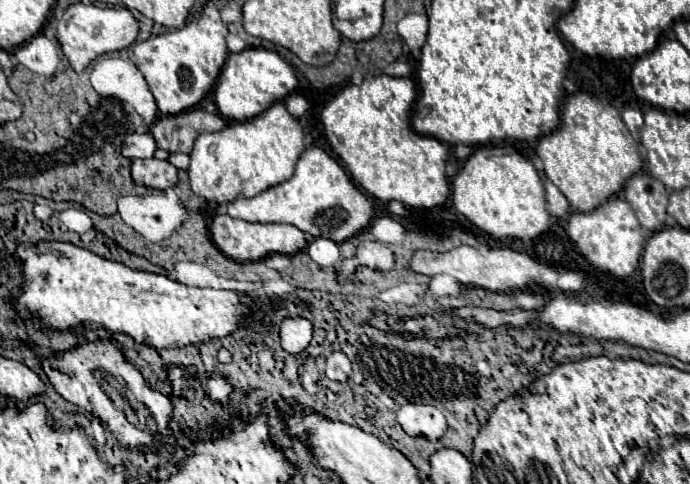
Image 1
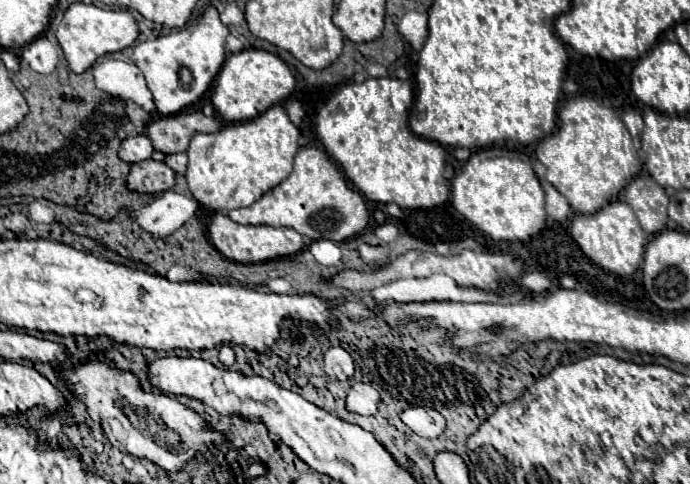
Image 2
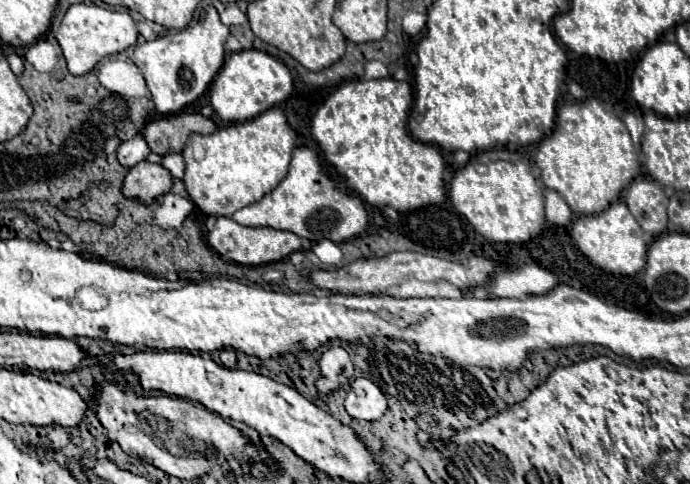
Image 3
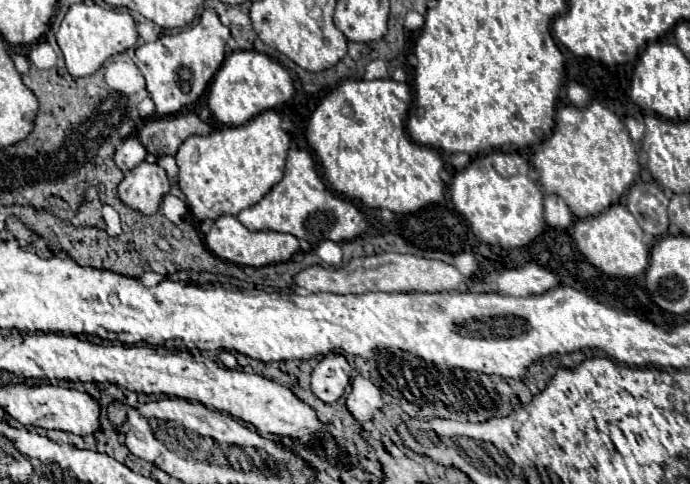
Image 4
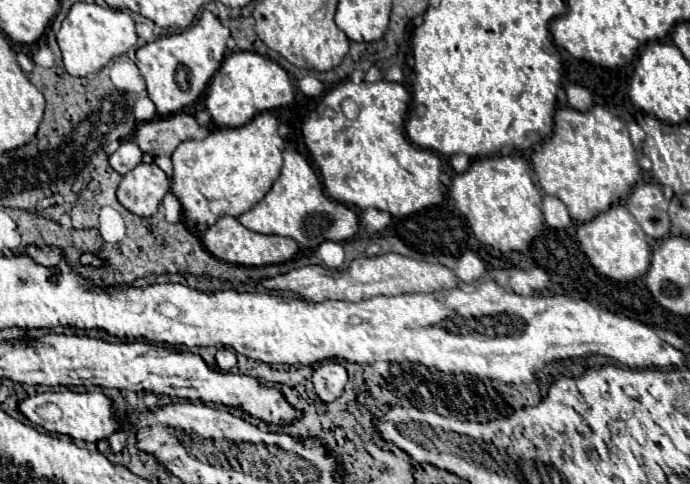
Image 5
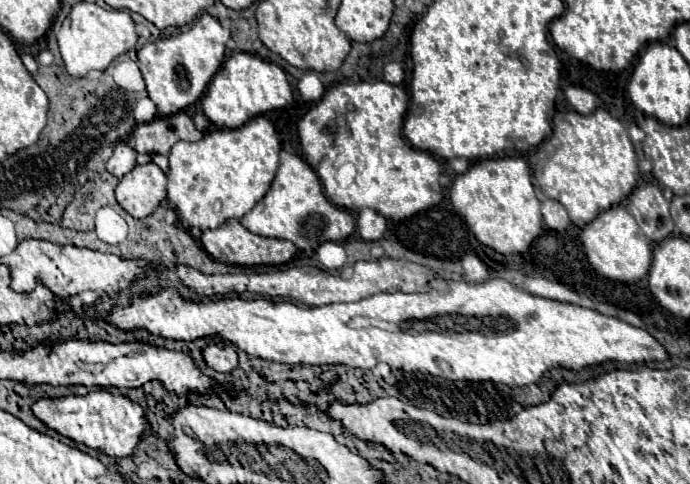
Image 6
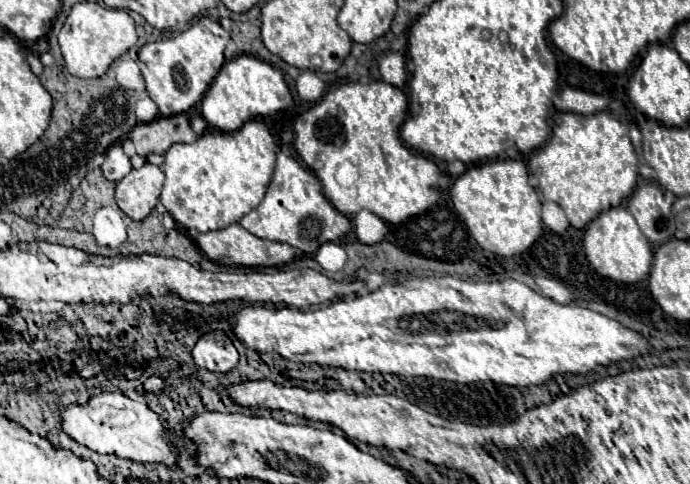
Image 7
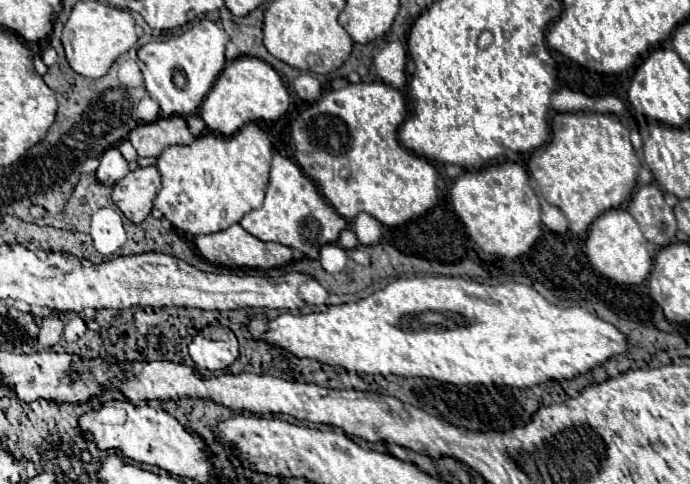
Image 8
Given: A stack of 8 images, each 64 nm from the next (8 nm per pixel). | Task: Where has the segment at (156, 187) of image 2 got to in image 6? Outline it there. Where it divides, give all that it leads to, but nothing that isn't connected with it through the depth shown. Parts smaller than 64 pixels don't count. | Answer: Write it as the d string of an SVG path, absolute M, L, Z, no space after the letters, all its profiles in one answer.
M154 164L136 166L116 186L118 204L134 218L150 216L166 198L166 174Z

